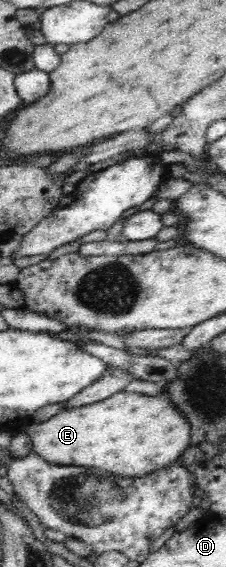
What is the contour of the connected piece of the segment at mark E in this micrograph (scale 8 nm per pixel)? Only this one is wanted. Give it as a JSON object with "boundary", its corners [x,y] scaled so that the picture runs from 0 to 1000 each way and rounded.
{"boundary":[[[575,686],[527,690],[509,697],[447,707],[412,711],[394,718],[296,720],[226,735],[217,743],[93,751],[80,760],[115,764],[146,780],[142,795],[217,817],[261,817],[270,820],[350,820],[350,824],[438,824],[456,831],[535,838],[535,841],[624,841],[650,834],[695,831],[695,824],[730,824],[765,817],[801,799],[819,797],[850,780],[845,757],[827,739],[765,721],[757,711],[712,700],[668,700],[624,697]]]}

